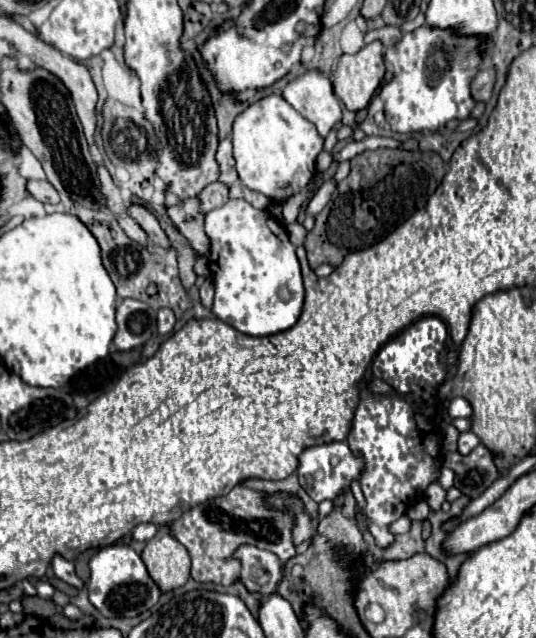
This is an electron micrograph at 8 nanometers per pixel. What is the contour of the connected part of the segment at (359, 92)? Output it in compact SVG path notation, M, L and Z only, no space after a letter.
M374 41L364 45L356 55L342 55L332 71L334 93L350 109L368 107L372 95L384 79L384 45Z

